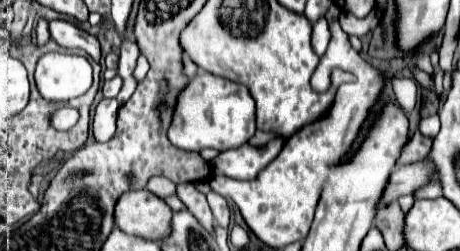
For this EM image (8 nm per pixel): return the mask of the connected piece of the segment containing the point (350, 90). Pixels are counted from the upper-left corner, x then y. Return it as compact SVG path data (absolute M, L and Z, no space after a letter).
M335 21L331 25L331 43L327 53L320 59L317 71L311 77L311 86L318 92L324 92L330 87L331 72L335 67L349 71L355 75L353 83L343 83L337 89L335 103L329 109L325 119L317 119L311 125L305 125L295 135L291 135L275 161L271 161L257 179L253 181L237 181L225 175L213 175L209 185L215 193L229 197L239 207L247 227L255 235L307 235L317 201L321 197L323 185L327 181L329 169L339 165L347 153L351 151L361 125L369 117L371 107L379 101L387 75L381 69L375 69L360 54L353 49L349 36L345 35Z

